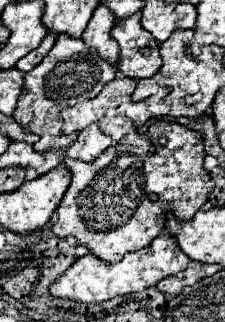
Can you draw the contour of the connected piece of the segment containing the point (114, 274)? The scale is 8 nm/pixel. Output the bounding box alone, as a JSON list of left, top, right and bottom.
[50,230,190,304]

